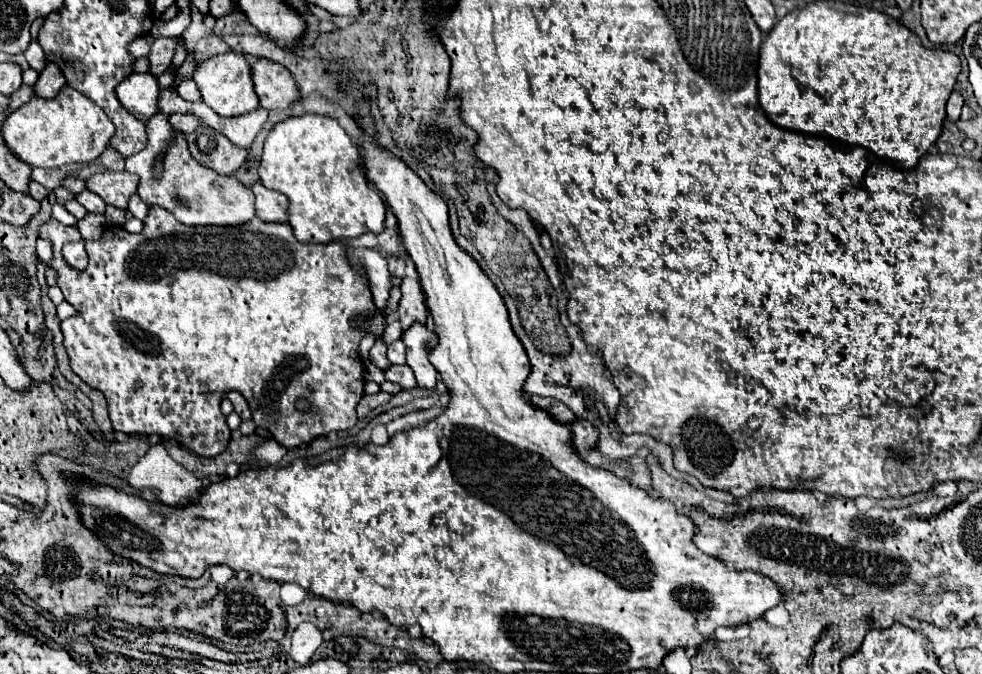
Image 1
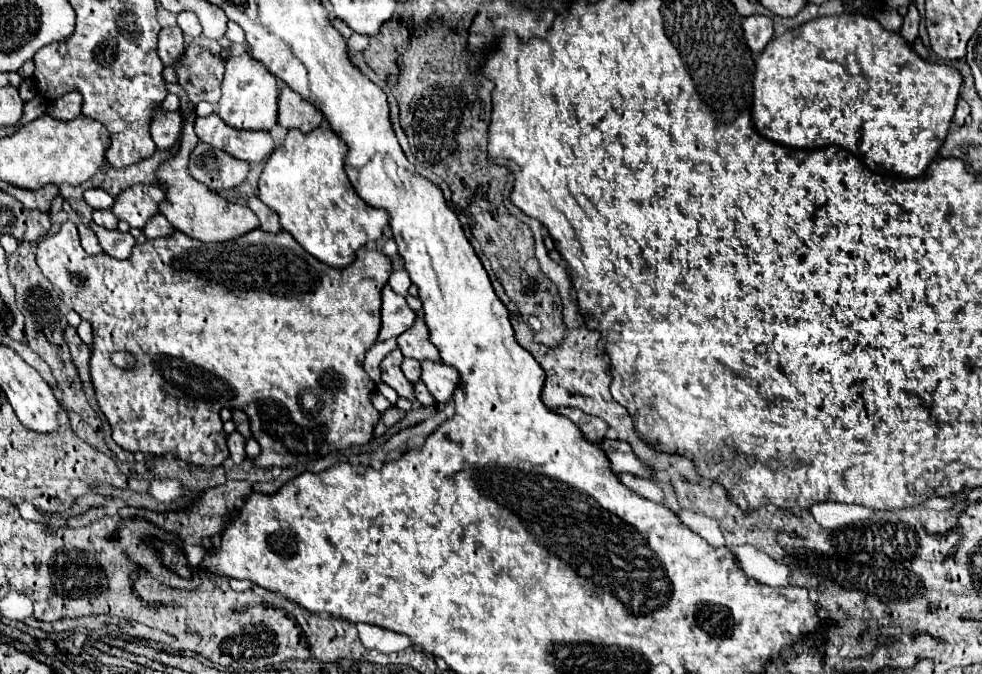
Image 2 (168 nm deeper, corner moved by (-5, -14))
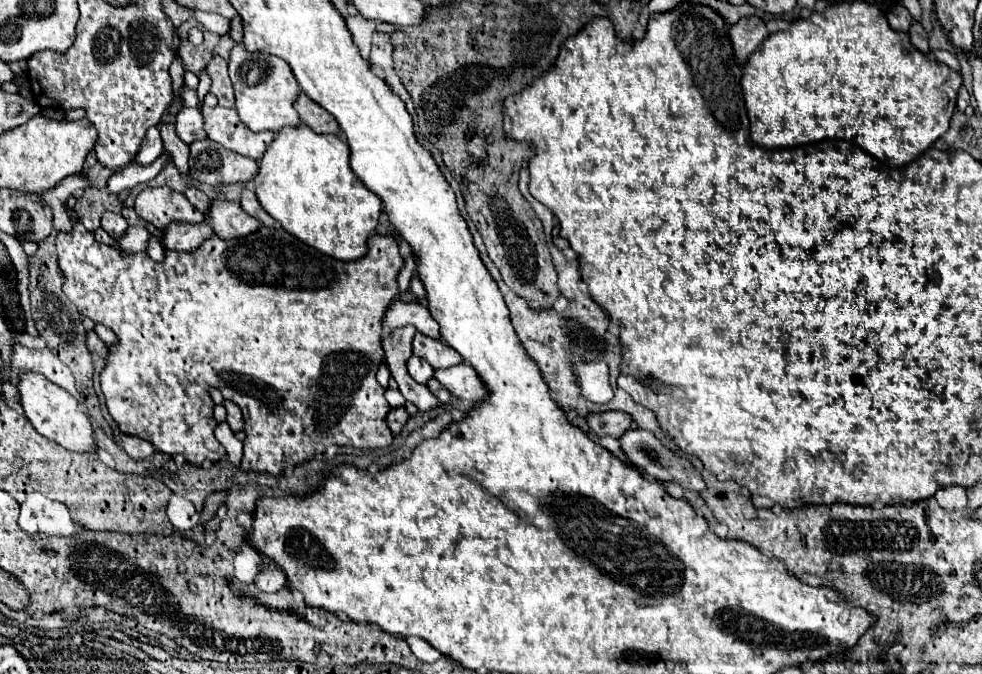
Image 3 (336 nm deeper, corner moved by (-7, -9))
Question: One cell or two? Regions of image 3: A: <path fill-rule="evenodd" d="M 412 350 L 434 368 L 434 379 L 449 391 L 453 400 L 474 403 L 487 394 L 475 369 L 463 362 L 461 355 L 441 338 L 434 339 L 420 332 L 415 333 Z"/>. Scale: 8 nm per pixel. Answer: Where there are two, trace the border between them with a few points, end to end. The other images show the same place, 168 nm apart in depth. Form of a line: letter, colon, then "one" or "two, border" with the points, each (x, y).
A: two, border (462, 362), (448, 366), (434, 369)

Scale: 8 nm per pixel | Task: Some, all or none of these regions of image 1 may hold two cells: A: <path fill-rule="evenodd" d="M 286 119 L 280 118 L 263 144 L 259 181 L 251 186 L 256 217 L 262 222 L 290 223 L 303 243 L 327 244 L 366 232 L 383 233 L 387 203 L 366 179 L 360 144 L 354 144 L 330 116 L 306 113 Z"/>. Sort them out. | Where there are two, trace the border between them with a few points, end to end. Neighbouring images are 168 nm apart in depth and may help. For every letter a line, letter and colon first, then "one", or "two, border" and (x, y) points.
A: two, border (259, 181), (269, 188), (280, 191), (289, 200), (289, 222)

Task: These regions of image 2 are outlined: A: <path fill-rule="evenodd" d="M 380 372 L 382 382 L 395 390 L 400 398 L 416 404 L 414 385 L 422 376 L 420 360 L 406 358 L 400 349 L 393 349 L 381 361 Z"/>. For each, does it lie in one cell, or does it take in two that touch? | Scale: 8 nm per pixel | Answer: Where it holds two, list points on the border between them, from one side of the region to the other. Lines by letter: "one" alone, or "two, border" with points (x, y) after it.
A: two, border (404, 357), (400, 364), (400, 370), (413, 385)

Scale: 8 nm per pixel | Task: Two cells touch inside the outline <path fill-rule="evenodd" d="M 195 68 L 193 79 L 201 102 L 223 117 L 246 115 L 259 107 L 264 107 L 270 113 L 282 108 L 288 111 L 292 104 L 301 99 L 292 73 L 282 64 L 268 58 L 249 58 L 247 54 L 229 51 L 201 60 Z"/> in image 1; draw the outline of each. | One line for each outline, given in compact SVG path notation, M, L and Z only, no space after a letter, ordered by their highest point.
M229 51L197 62L193 79L197 84L201 102L223 117L246 115L259 108L259 100L251 78L251 61L252 58L247 54Z
M252 58L251 78L259 107L264 107L270 113L282 108L288 111L292 104L301 99L292 73L282 64L268 58Z

